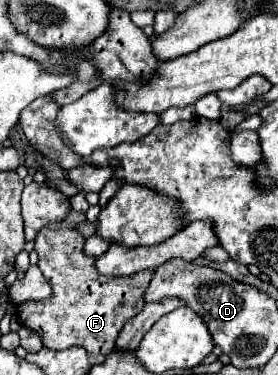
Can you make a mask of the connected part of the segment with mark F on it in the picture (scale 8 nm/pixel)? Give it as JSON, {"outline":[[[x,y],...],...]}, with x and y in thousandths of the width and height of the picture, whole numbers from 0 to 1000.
{"outline":[[[255,563],[241,584],[155,605],[126,637],[140,675],[140,717],[183,760],[183,792],[155,803],[90,803],[61,819],[68,856],[119,877],[176,931],[241,931],[255,920],[306,925],[320,941],[392,947],[442,867],[514,824],[514,765],[543,749],[550,723],[507,723],[464,739],[378,739],[335,712],[342,685],[299,675],[306,637],[277,621],[277,600],[306,589],[306,568]]]}

